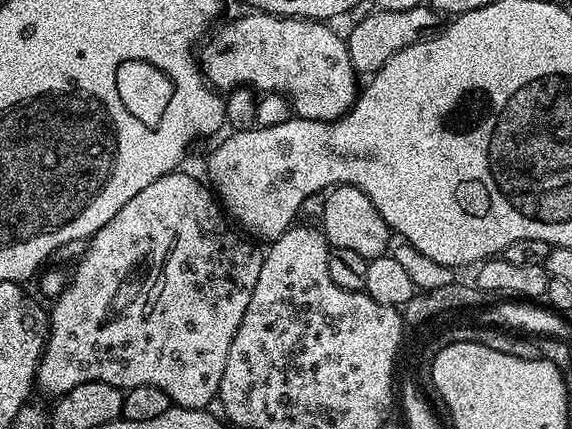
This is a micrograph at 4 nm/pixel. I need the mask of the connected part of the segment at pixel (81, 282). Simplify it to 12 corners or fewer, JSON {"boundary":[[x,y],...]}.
{"boundary":[[165,174],[88,239],[38,391],[214,405],[263,254]]}

